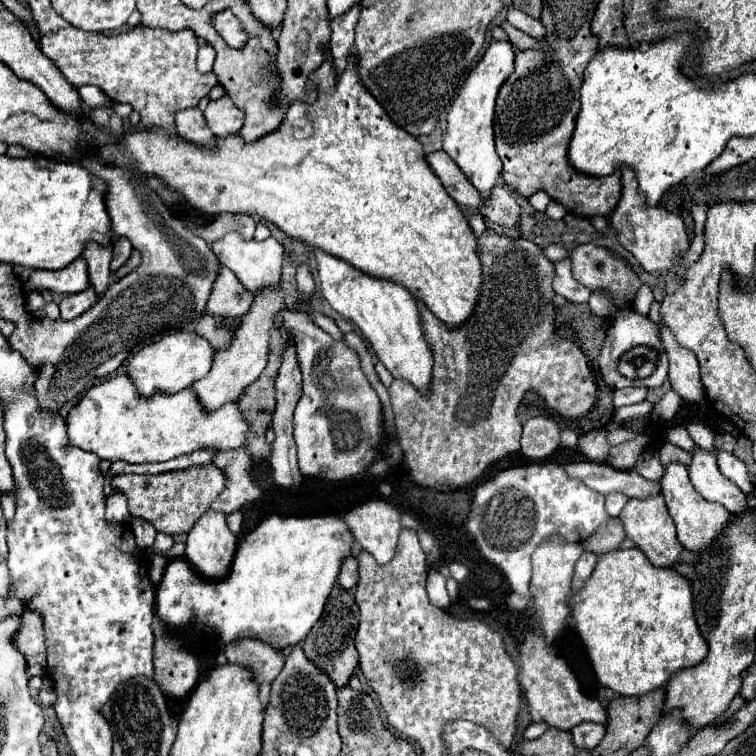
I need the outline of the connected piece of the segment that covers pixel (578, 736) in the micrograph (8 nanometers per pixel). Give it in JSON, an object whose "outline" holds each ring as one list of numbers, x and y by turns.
{"outline":[[581,722,571,732,573,732,573,744,577,748,593,750,601,742,601,738,603,738,605,726,597,724,597,722]]}

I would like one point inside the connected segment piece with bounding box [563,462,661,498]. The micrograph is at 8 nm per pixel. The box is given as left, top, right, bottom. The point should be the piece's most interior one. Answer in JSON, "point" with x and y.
{"point":[601,477]}

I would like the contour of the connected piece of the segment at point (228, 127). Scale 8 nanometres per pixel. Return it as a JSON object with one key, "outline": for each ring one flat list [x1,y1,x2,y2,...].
{"outline":[[229,96,211,100,207,106,207,126,215,136,223,138,229,134,237,134,243,128,243,118,243,110,237,108]]}

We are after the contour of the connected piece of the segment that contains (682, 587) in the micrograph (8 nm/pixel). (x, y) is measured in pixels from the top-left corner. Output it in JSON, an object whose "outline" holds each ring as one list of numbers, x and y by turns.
{"outline":[[639,548,615,550,601,556,581,596,571,596,571,616,587,648,597,680,621,696,643,696,657,690,667,684,675,672,697,666,709,652,707,640,697,626,689,580,675,570,651,566]]}

